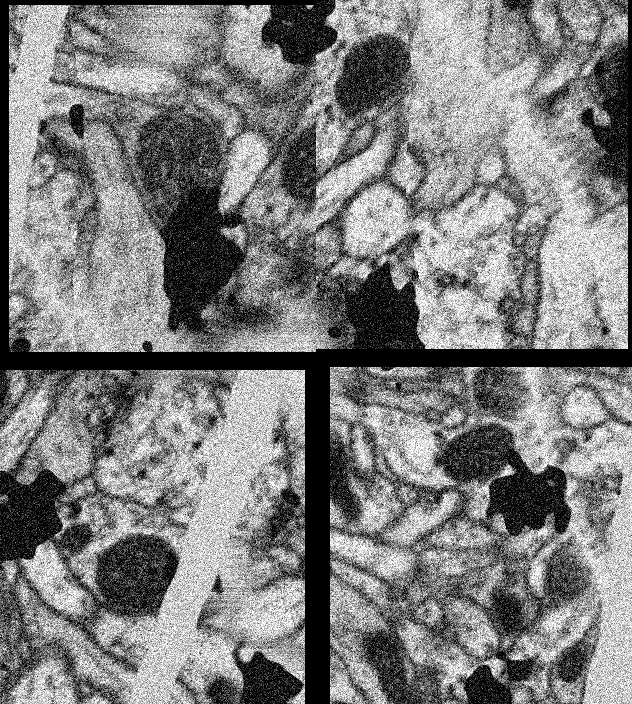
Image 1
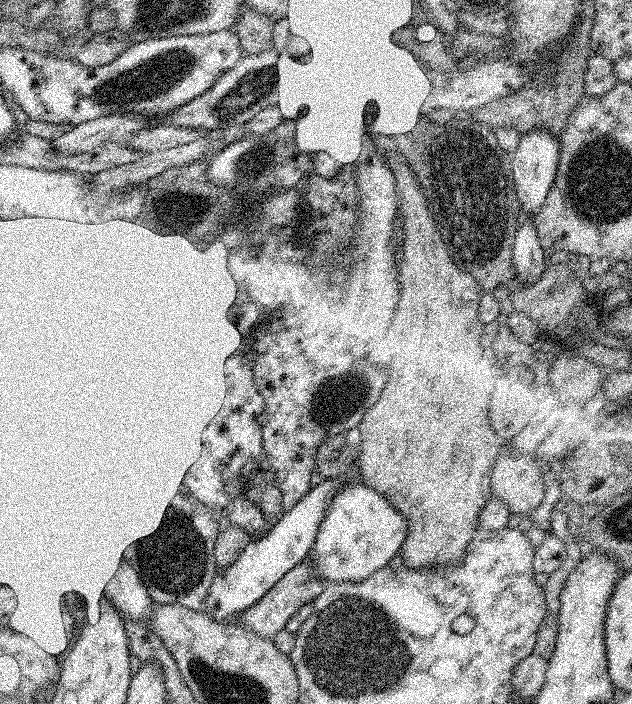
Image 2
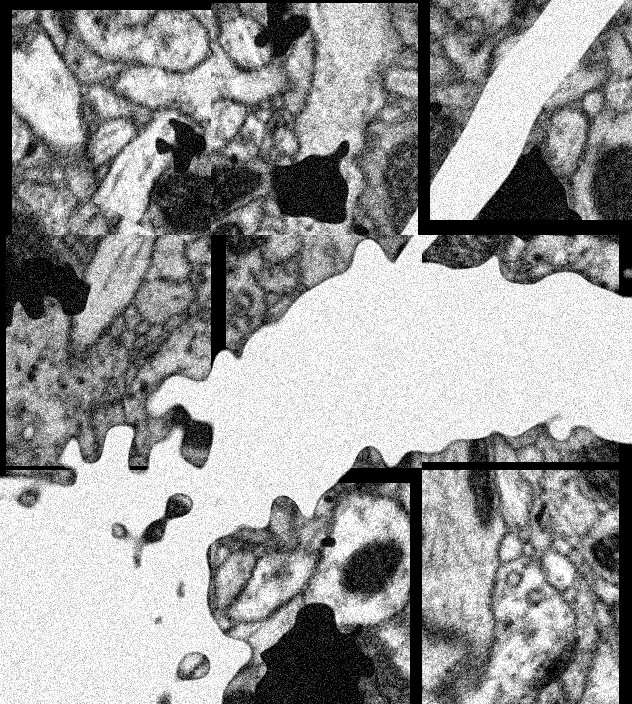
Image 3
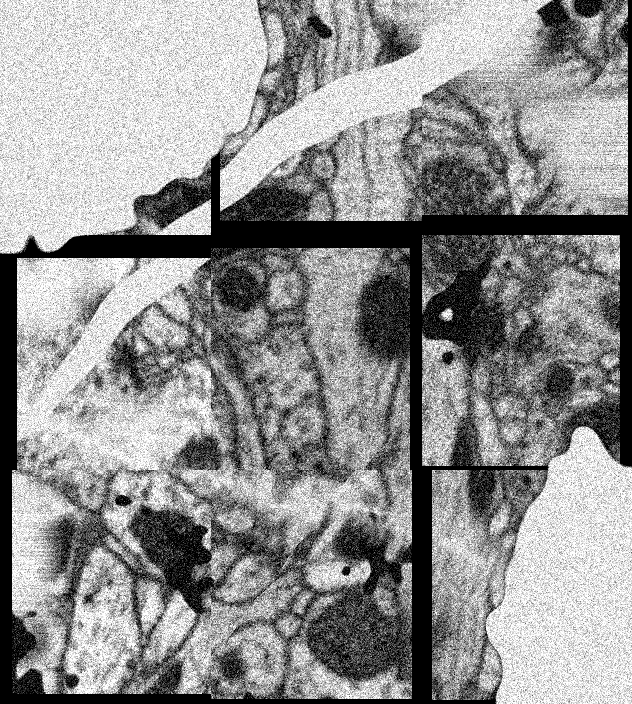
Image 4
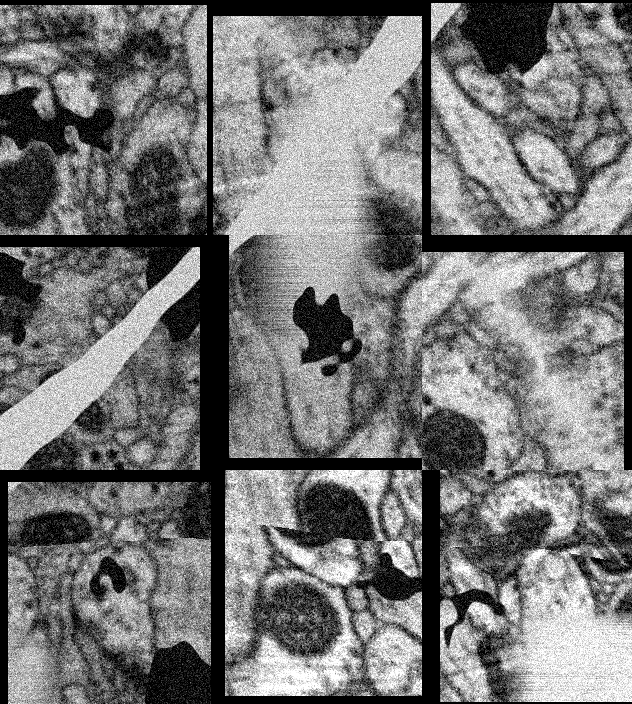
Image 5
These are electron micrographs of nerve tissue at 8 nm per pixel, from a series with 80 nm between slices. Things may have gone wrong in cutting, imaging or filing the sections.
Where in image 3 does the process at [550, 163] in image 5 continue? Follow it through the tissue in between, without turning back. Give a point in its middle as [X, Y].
[104, 145]

